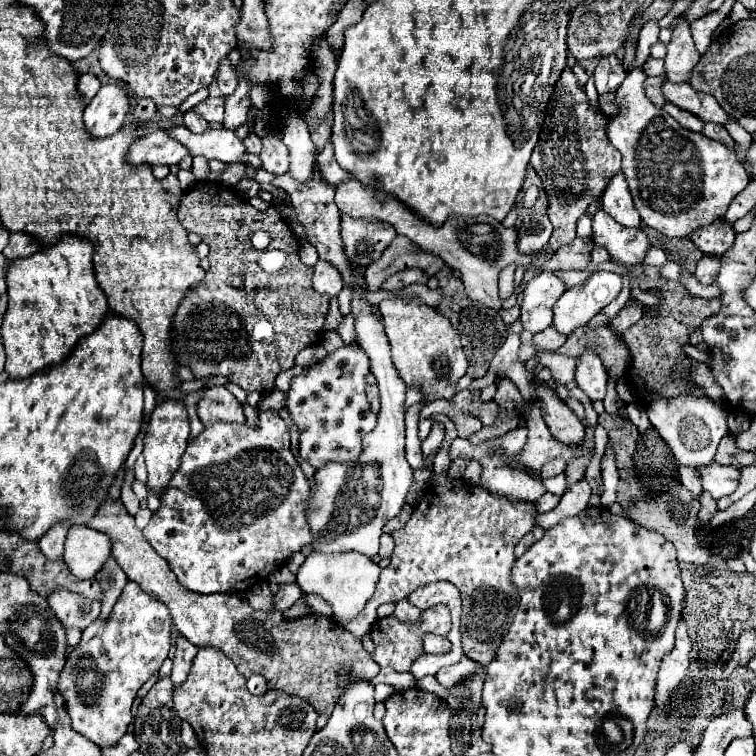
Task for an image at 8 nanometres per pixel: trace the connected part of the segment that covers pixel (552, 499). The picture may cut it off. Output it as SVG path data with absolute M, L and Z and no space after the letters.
M544 493L544 495L538 499L536 509L538 509L538 513L544 513L544 511L552 511L556 505L558 505L558 497L552 495L552 493Z

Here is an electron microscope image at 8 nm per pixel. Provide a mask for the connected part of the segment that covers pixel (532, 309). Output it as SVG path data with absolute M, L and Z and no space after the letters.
M542 271L540 275L532 277L524 291L520 303L520 321L526 331L538 333L552 325L554 303L566 291L566 283L552 271Z

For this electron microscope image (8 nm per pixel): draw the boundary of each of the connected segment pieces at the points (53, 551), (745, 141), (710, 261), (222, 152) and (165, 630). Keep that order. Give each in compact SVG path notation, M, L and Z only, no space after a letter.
M56 523L54 527L50 527L38 541L42 553L48 557L48 559L60 559L62 557L62 551L64 551L64 539L66 539L66 533L70 529L70 523Z
M728 119L726 121L726 131L730 133L730 137L736 141L736 143L742 143L740 147L746 147L746 145L750 145L752 143L752 137L750 137L750 133L736 121L736 119Z
M704 255L698 261L694 275L698 277L698 281L702 285L710 285L710 283L714 283L714 277L718 275L718 271L720 271L720 257L716 257L716 255Z
M186 127L170 129L170 135L178 139L190 155L204 155L206 159L218 159L224 163L242 163L248 155L244 143L232 129L208 129L202 135L194 135Z
M128 581L110 619L96 619L82 631L82 641L68 653L58 691L62 691L72 729L96 745L114 747L132 723L132 703L150 673L156 673L168 655L172 619L164 603L152 599L138 583Z

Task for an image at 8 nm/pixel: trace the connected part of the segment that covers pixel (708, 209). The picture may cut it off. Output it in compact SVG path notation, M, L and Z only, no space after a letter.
M636 67L626 75L624 83L616 91L618 113L610 117L606 135L610 143L622 153L622 173L626 175L632 201L642 221L666 237L688 237L700 225L708 225L714 219L724 217L730 201L750 183L750 177L722 143L706 139L702 133L684 129L662 109L654 107L644 95L644 79L646 75L642 67Z

